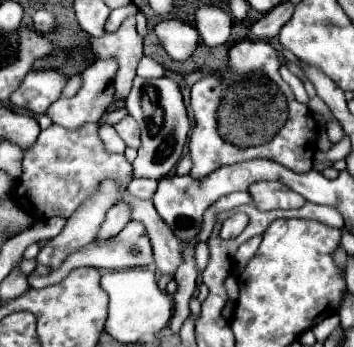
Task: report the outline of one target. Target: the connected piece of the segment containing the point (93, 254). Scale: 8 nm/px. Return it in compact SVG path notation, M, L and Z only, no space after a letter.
M129 222L117 236L105 240L105 242L91 242L89 246L83 246L81 250L69 254L69 258L57 268L53 270L53 274L37 274L31 272L29 274L29 286L31 288L45 288L51 284L57 284L61 278L65 278L65 274L69 274L69 270L79 268L79 266L91 266L91 268L105 268L105 270L121 270L121 268L135 268L135 266L151 266L153 264L153 248L147 242L145 236L145 226L141 222Z

